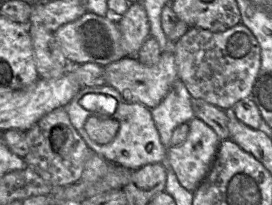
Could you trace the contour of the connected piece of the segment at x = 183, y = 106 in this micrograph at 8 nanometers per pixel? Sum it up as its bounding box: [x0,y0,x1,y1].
[151,78,194,147]

